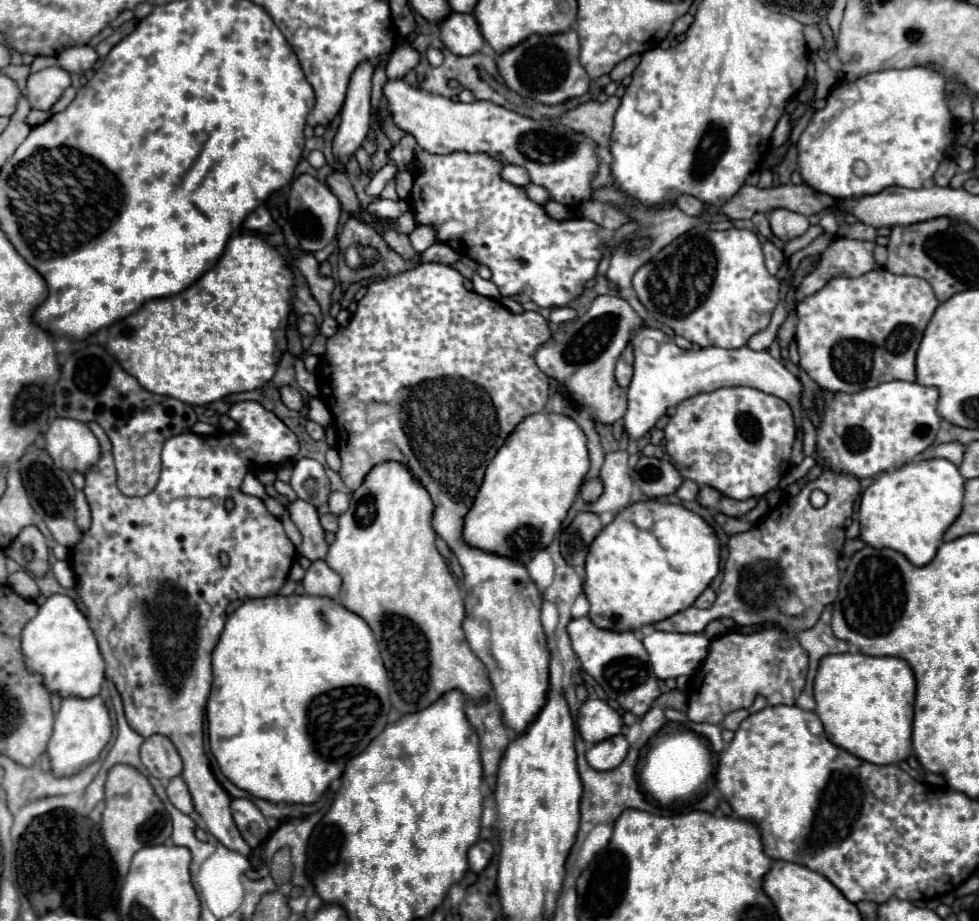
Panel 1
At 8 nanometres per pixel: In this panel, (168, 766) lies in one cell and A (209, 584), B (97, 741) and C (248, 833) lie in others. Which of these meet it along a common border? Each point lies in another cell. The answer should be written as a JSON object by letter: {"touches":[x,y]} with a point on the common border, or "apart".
{"A":{"touches":[172,744]},"B":"apart","C":"apart"}

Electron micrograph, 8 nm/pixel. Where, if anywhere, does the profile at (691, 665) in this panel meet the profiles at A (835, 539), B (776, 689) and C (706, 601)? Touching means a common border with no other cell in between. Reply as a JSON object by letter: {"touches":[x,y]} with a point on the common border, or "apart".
{"A":{"touches":[676,632]},"B":{"touches":[704,659]},"C":"apart"}

